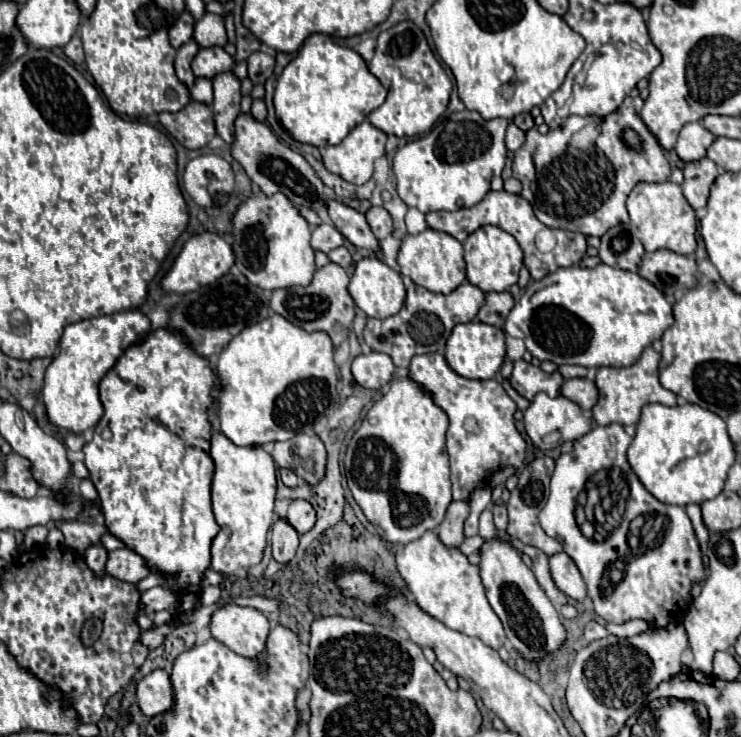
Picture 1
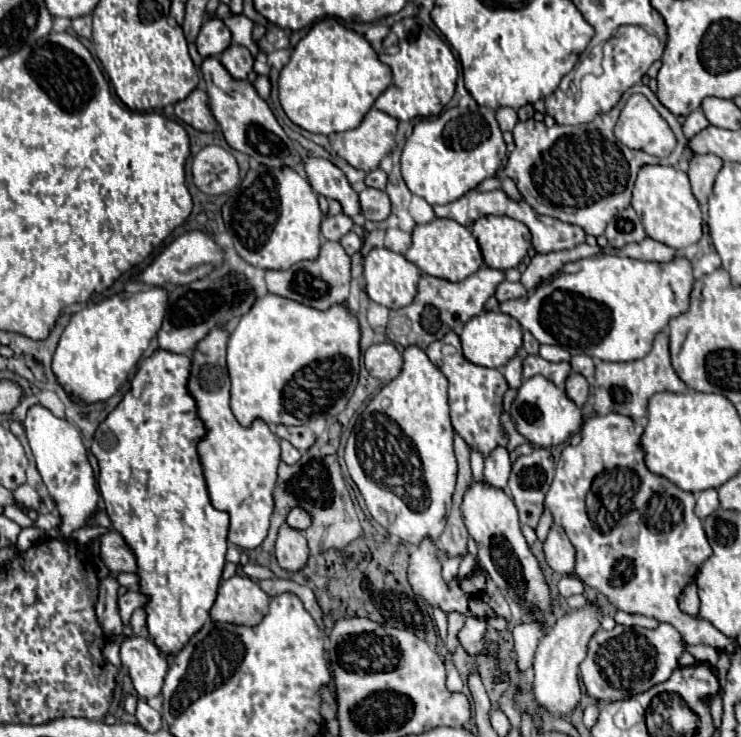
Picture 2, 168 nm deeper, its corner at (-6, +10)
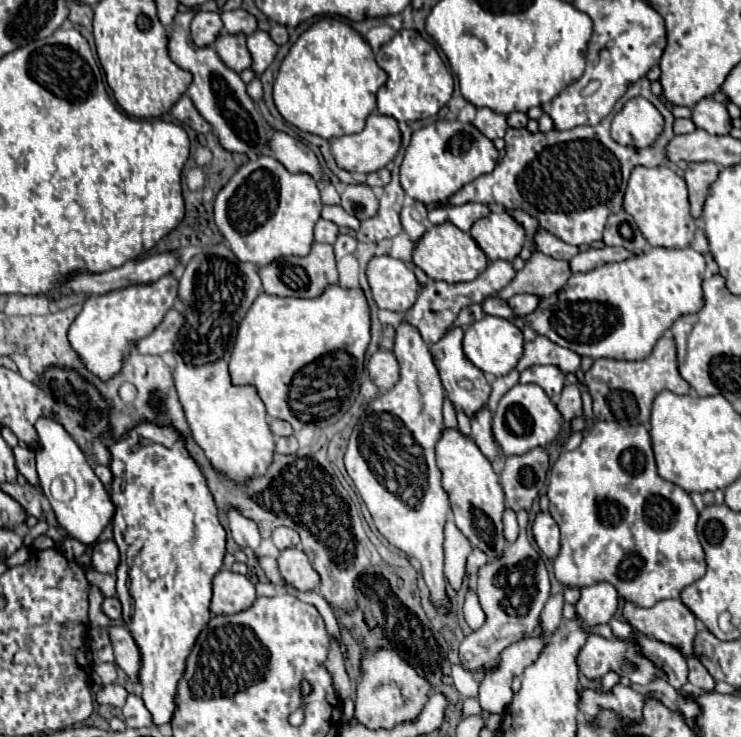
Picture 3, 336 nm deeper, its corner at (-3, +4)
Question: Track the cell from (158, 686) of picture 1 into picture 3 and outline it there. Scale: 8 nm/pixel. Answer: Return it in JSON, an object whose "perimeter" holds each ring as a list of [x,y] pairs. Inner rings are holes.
{"perimeter":[[[109,626],[107,634],[111,638],[111,646],[115,652],[117,666],[127,672],[127,676],[137,682],[139,676],[139,648],[135,646],[135,640],[127,632],[125,626]]]}

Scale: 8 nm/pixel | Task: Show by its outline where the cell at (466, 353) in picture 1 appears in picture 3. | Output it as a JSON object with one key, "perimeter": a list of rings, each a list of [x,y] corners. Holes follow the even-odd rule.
{"perimeter":[[[483,316],[481,320],[473,322],[467,330],[465,330],[465,340],[463,340],[463,348],[467,358],[485,374],[491,376],[505,376],[509,374],[519,358],[523,356],[523,334],[521,330],[505,318],[497,318],[497,316]]]}

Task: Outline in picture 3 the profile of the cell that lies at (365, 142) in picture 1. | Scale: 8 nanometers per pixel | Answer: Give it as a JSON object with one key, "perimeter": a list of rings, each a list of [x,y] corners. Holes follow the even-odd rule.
{"perimeter":[[[371,114],[363,132],[341,136],[331,142],[331,154],[337,166],[341,170],[361,172],[361,174],[371,174],[371,172],[385,168],[395,158],[399,148],[401,148],[401,132],[399,132],[397,120],[391,116],[383,116],[383,114]]]}

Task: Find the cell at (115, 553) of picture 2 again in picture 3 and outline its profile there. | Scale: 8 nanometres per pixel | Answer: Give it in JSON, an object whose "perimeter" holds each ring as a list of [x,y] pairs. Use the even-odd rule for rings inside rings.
{"perimeter":[[[113,540],[107,542],[99,542],[93,546],[93,568],[97,572],[105,572],[105,574],[115,574],[115,568],[119,564],[121,556],[119,556],[119,548]]]}

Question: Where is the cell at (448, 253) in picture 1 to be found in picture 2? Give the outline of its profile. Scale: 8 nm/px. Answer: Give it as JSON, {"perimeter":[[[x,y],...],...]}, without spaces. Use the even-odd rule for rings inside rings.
{"perimeter":[[[436,218],[428,224],[418,224],[412,232],[412,246],[406,250],[406,258],[424,274],[446,278],[450,282],[460,282],[482,266],[482,254],[472,232],[448,218]]]}

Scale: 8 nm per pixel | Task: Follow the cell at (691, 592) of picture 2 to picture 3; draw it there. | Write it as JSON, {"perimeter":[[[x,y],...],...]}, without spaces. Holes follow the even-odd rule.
{"perimeter":[[[680,599],[661,600],[651,608],[625,602],[623,616],[641,634],[677,646],[683,656],[693,654],[691,642],[697,634],[697,618]]]}

